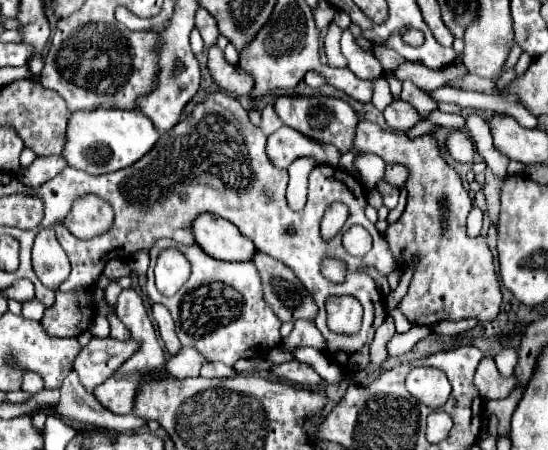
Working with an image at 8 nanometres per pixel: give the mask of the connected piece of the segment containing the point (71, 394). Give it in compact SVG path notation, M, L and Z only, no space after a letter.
M72 370L70 376L64 380L60 388L60 404L54 408L58 416L70 422L80 422L80 424L90 424L94 428L108 428L116 432L128 432L128 430L138 430L140 426L146 424L142 418L134 418L132 414L128 416L116 416L80 384L78 374Z

